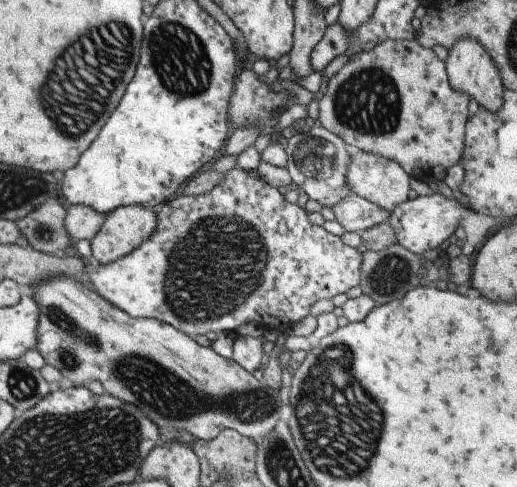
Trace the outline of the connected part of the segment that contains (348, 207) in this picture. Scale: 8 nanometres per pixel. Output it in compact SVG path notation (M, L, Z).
M354 193L339 202L332 210L336 221L346 232L355 232L358 235L376 225L388 222L390 218L390 212L385 208Z

